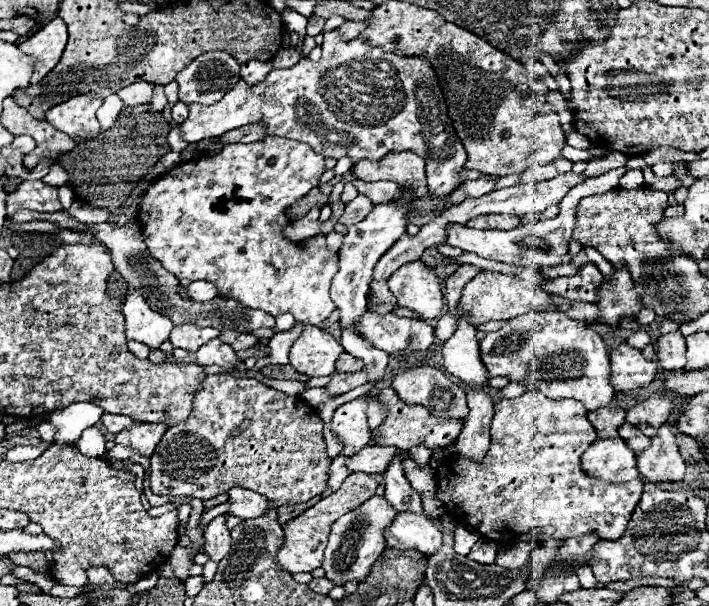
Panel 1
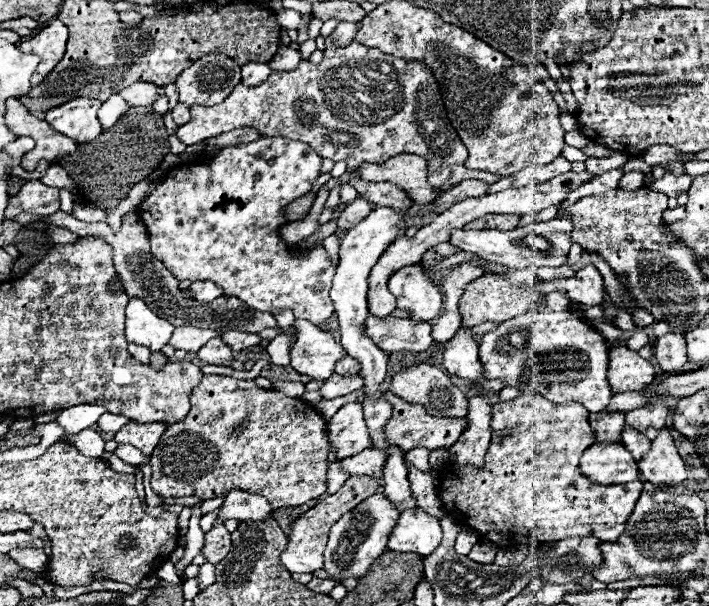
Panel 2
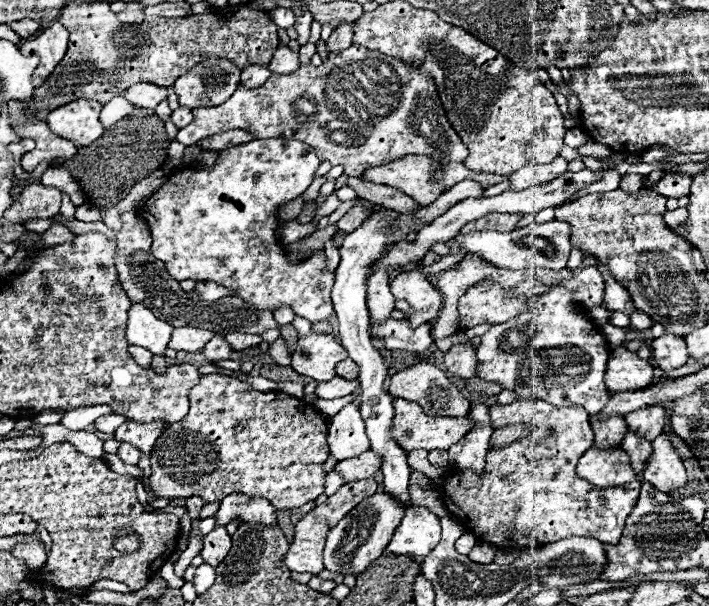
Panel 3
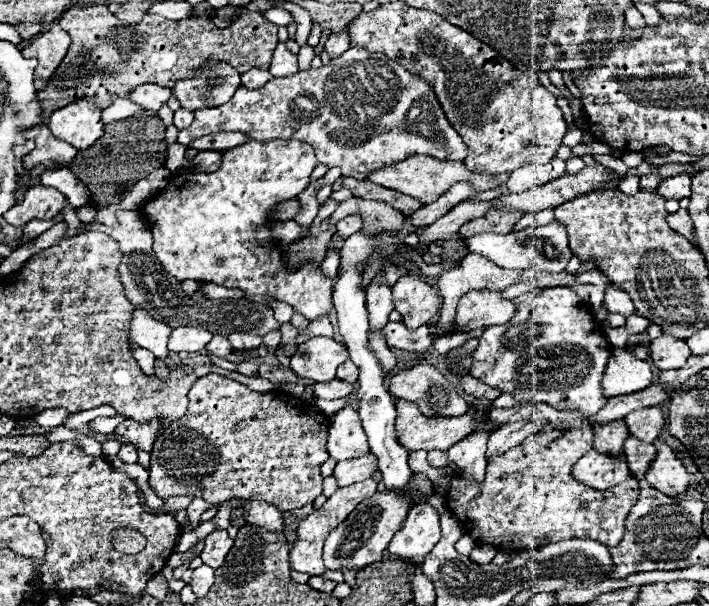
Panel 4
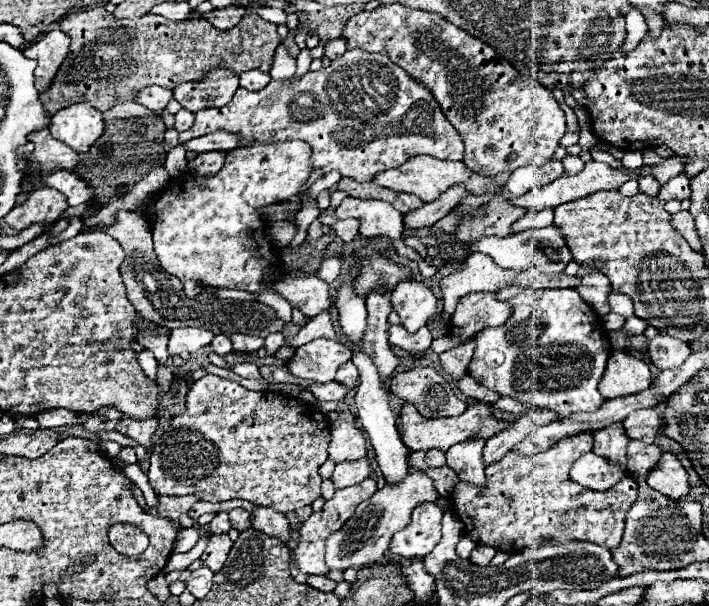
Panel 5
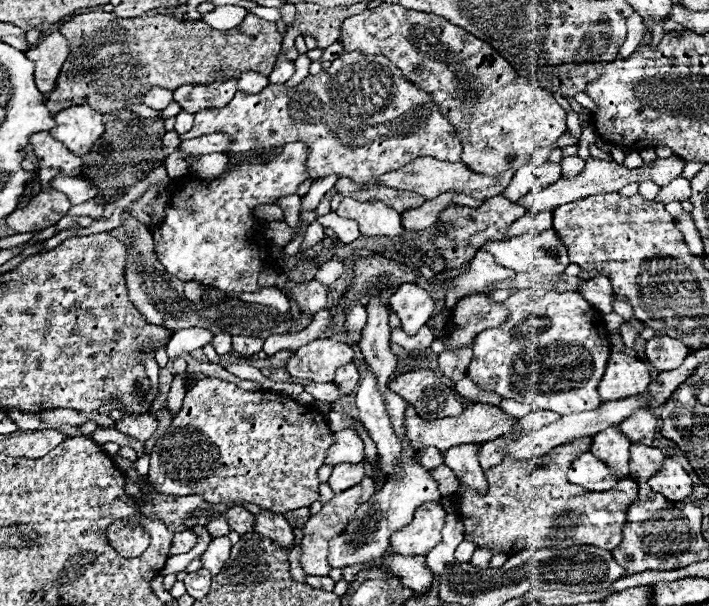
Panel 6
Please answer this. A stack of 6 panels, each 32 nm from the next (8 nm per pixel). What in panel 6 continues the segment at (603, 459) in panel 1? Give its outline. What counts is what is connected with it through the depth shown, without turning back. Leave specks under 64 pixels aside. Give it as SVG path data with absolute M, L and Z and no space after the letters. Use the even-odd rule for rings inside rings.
M586 452L568 468L570 484L578 484L590 492L604 492L616 484L616 478L610 474L610 468L600 462L594 454Z

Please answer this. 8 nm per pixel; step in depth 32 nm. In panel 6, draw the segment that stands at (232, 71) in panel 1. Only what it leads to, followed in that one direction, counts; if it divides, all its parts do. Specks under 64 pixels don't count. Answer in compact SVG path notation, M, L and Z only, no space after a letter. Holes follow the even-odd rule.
M238 80L214 82L208 86L194 86L186 84L174 90L174 100L186 112L200 112L202 108L222 108L226 106L236 94Z

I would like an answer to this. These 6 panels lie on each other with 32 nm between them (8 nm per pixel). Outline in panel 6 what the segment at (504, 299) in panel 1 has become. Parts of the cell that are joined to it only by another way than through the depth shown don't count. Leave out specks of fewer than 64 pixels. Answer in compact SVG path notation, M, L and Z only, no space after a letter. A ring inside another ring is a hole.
M472 294L458 300L442 336L446 350L460 350L470 346L478 332L496 328L506 316L508 310L502 304L490 302L488 294Z

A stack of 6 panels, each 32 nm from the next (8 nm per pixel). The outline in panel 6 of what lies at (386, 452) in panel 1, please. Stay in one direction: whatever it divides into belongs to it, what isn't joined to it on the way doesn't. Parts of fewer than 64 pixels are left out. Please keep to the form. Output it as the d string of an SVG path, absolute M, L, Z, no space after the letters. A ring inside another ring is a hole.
M364 462L360 464L340 464L332 470L332 476L328 480L328 486L332 488L334 494L358 484L358 480L362 480L366 474L366 468L364 468Z

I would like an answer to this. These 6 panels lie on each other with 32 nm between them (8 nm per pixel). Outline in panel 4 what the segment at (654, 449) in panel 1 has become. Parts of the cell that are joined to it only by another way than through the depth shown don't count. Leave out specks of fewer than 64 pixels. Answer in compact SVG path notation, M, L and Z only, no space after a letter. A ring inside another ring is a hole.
M656 440L654 446L658 448L658 456L646 472L648 484L666 496L684 494L688 490L688 472L680 458L660 440Z

